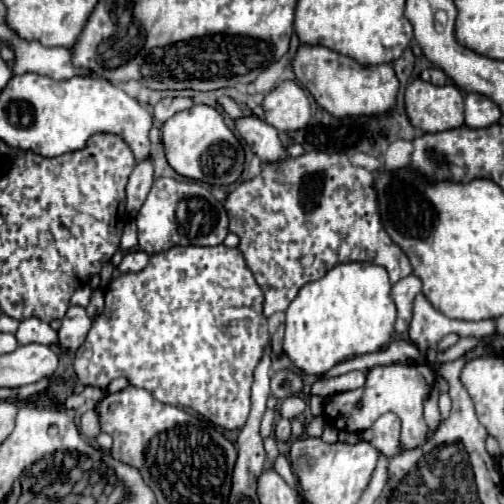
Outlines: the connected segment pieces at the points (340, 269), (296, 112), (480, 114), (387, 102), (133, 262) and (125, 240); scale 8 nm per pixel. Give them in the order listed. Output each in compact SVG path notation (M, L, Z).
M339 263L327 271L319 281L311 281L299 289L297 297L285 311L285 341L283 349L293 361L295 367L305 371L307 375L325 375L333 365L365 355L375 353L391 341L393 325L395 325L395 303L391 299L391 283L387 279L387 271L373 263Z
M283 81L263 101L265 121L277 131L303 129L311 119L311 107L305 91L295 81Z
M469 93L465 97L465 125L471 129L481 129L497 123L501 117L499 107L479 93Z
M299 45L291 69L303 87L315 97L315 101L335 117L357 115L383 115L395 107L399 81L389 63L383 65L359 65L355 59L335 53L321 45Z
M135 249L135 251L129 251L125 257L123 257L123 261L119 263L119 271L121 273L137 273L137 271L141 271L145 265L149 263L149 255L145 253L145 251L141 251L141 249Z
M129 221L123 230L120 242L120 249L123 251L130 250L137 246L137 227L135 221Z

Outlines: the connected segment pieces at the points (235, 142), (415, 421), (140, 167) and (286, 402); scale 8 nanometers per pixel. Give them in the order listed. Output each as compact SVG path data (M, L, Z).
M193 105L193 109L185 109L175 113L169 121L163 123L163 147L169 165L197 181L205 181L209 185L231 185L239 179L243 171L245 153L239 139L225 125L223 115L209 105Z
M389 365L389 367L373 367L367 373L367 381L361 389L355 391L345 391L345 393L335 393L325 399L323 415L337 427L345 431L365 431L369 429L379 415L393 411L401 417L403 427L401 427L401 449L413 449L425 443L429 427L423 419L423 401L431 393L435 383L435 373L423 365Z
M151 157L139 161L133 169L133 173L129 175L129 183L127 183L127 213L133 219L137 215L137 211L141 209L143 201L147 199L147 193L153 185L153 161Z
M287 397L287 399L283 399L279 413L284 418L293 419L301 415L305 411L305 407L307 405L305 405L305 401L301 397Z

